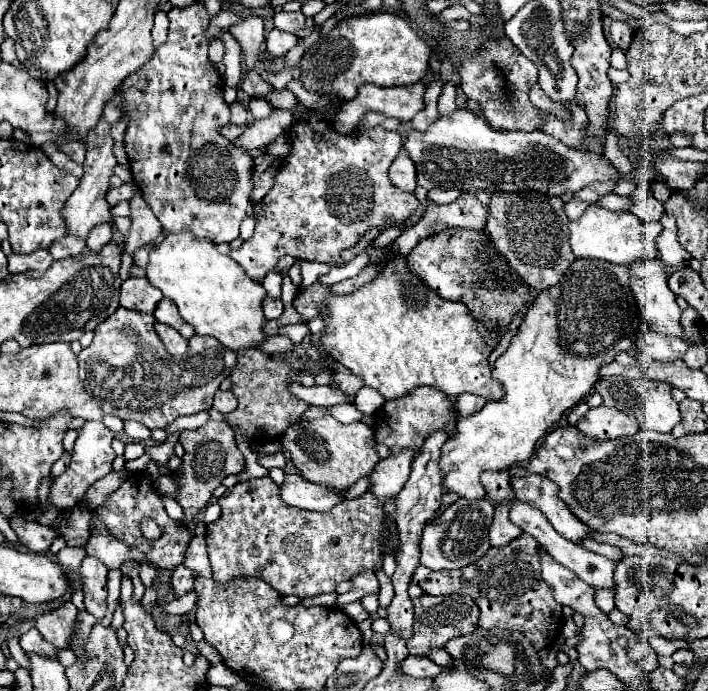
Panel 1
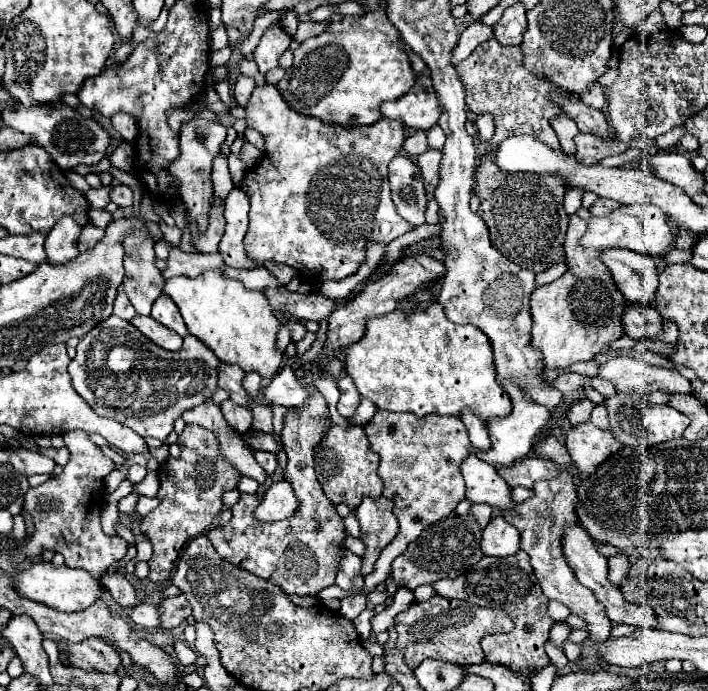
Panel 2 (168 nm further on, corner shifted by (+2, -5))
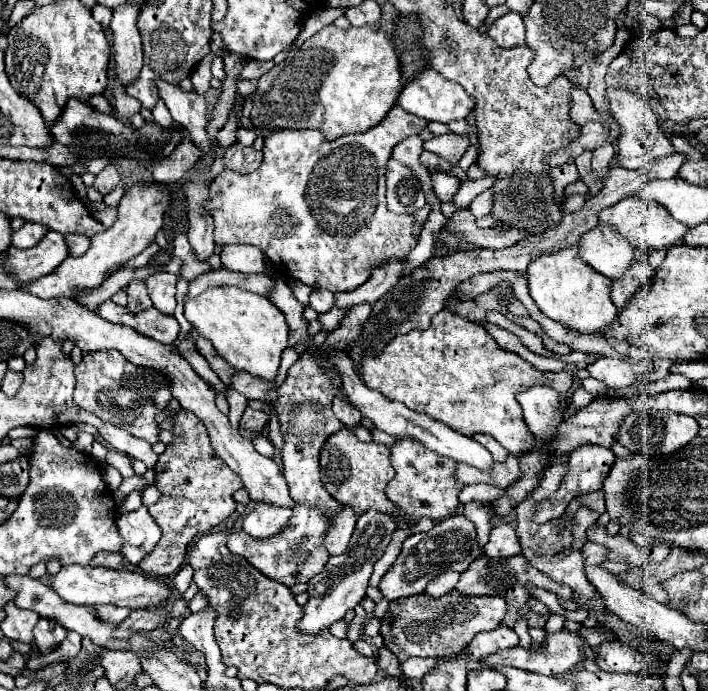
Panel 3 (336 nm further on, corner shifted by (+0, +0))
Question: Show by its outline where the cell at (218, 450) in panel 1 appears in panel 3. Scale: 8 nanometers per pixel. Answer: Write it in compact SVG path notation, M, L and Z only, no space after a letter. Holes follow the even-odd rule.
M179 410L173 414L173 428L171 428L175 440L167 444L167 450L159 456L159 462L155 466L155 486L161 492L161 498L157 504L149 506L149 514L161 528L163 536L153 548L151 554L145 556L143 562L139 562L139 568L151 576L171 576L175 574L185 556L187 546L197 534L205 534L211 528L225 522L235 512L233 492L243 488L243 482L219 456L215 454L205 424L191 412ZM215 486L219 486L219 496ZM177 496L187 496L187 510L179 504Z

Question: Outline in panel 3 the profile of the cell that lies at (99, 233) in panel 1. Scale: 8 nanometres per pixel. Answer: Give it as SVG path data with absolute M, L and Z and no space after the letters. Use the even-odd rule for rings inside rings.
M67 234L65 244L69 248L69 256L83 256L87 252L87 248L89 248L89 238Z

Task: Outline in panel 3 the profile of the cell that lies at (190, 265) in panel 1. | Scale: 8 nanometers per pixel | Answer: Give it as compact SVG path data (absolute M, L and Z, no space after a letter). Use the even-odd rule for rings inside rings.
M235 286L209 288L197 298L185 298L185 318L207 338L221 358L235 370L249 372L261 380L273 380L281 364L281 352L287 344L285 316L261 294L245 292Z

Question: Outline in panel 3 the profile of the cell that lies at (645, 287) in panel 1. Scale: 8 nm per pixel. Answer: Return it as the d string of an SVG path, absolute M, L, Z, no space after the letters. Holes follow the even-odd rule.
M597 224L579 240L579 256L603 276L619 278L635 260L635 248L609 224Z

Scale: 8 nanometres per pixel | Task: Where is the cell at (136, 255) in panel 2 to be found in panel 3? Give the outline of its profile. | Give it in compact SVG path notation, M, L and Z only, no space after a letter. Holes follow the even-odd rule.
M131 282L127 286L127 296L129 296L127 310L131 314L137 314L137 312L143 312L143 310L151 308L151 298L147 296L147 288L145 288L143 282Z

